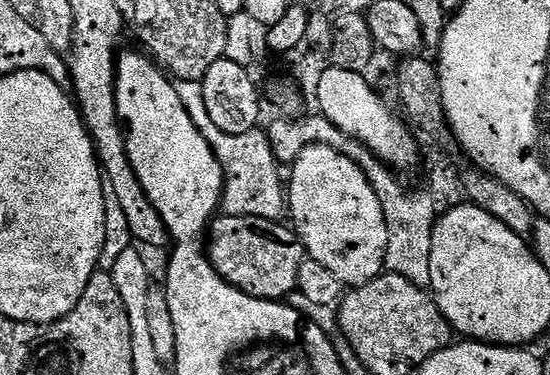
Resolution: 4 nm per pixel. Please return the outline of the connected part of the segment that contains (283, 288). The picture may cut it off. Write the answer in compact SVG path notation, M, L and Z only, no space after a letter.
M219 216L209 228L209 257L224 280L231 286L236 286L254 298L269 298L283 300L286 294L295 294L299 284L299 273L305 261L305 247L302 238L290 225L283 226L282 221L274 222L253 216Z

